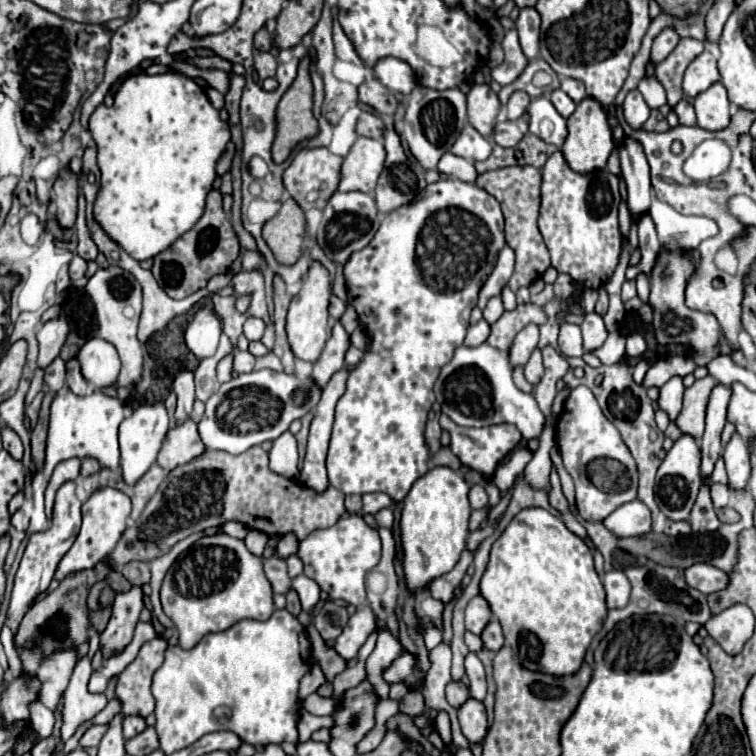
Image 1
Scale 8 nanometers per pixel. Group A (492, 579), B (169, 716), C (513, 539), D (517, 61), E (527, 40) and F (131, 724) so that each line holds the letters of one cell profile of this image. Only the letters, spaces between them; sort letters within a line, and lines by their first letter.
A C
B
D
E
F

